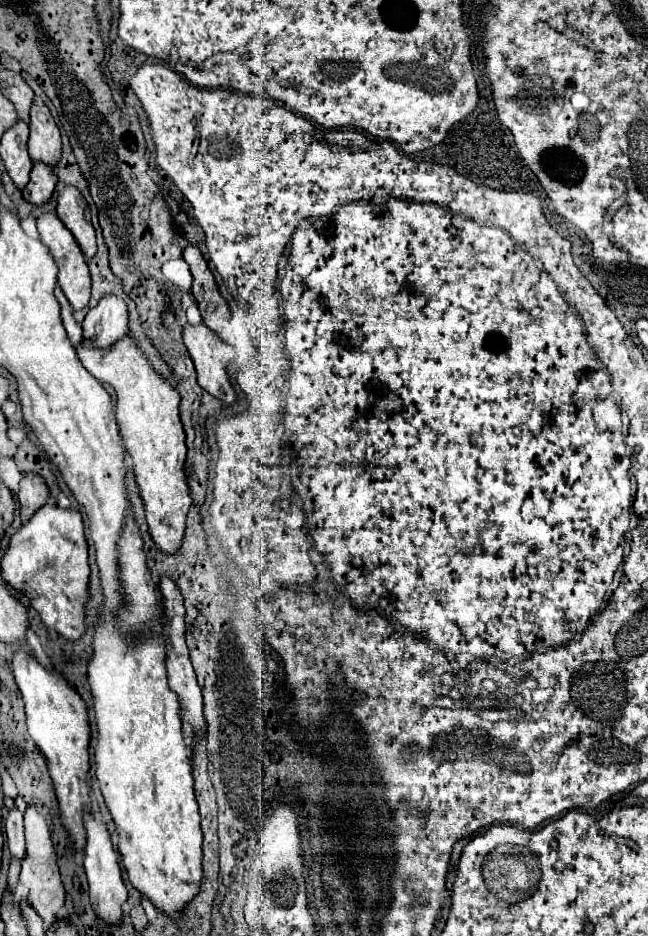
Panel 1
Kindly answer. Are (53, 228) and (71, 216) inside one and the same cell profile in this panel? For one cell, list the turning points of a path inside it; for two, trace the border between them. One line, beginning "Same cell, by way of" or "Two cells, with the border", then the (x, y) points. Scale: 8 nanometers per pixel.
Two cells, with the border (55, 211), (58, 218), (64, 223), (64, 226), (74, 235), (80, 250), (84, 253), (85, 259), (88, 260)

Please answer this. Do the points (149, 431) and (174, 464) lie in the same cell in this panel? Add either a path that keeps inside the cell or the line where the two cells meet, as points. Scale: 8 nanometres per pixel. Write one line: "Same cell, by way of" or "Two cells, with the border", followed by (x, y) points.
Same cell, by way of (174, 453)

